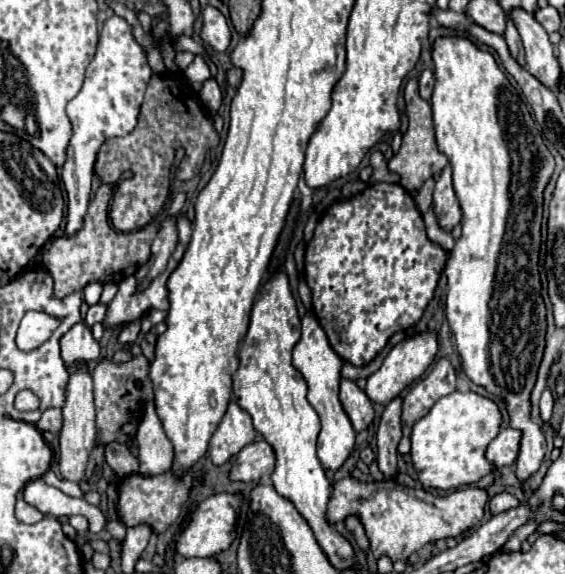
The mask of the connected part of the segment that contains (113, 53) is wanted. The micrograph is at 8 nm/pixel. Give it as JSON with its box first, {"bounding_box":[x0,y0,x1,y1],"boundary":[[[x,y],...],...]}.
{"bounding_box":[61,16,151,236],"boundary":[[[111,16],[109,20],[105,20],[95,58],[91,60],[85,72],[83,88],[67,104],[67,116],[73,124],[73,138],[71,138],[71,144],[67,146],[67,164],[61,170],[61,178],[69,198],[67,224],[63,232],[65,236],[73,236],[83,228],[83,220],[85,220],[89,196],[91,196],[97,152],[105,140],[115,136],[127,136],[135,128],[139,106],[143,102],[143,94],[149,78],[151,78],[151,68],[147,64],[147,58],[141,46],[135,42],[131,34],[129,24],[119,16]]]}

